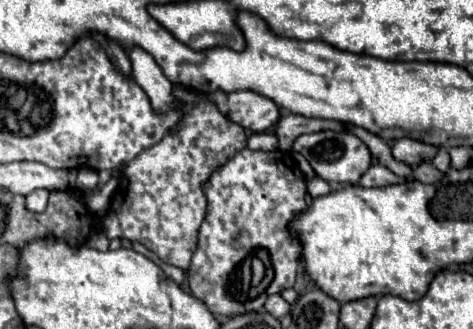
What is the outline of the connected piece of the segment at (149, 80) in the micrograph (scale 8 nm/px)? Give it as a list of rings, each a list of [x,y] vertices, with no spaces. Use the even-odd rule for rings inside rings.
[[[134,46],[128,52],[128,58],[132,62],[132,76],[148,94],[154,110],[166,112],[174,108],[176,100],[172,98],[172,82],[164,76],[156,60],[148,52],[144,52],[140,46]]]

